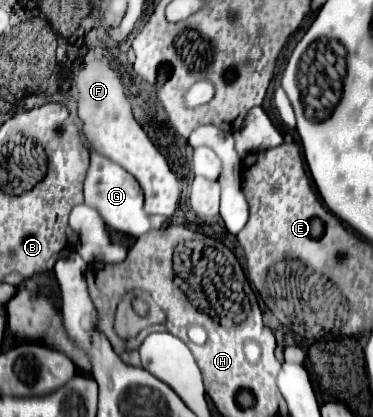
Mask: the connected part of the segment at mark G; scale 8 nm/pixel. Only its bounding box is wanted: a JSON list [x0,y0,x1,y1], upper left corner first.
[84,152,150,238]

